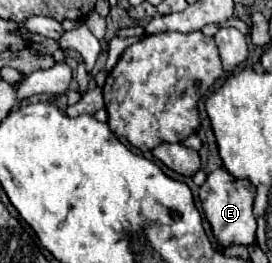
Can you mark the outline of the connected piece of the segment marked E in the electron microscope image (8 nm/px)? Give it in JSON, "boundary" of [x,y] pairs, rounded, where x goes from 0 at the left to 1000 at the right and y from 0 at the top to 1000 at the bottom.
{"boundary":[[[794,643],[765,665],[757,696],[735,711],[735,764],[750,817],[779,856],[787,901],[816,939],[831,932],[926,932],[941,916],[941,833],[926,817],[941,711],[912,681],[860,681],[831,643]]]}

